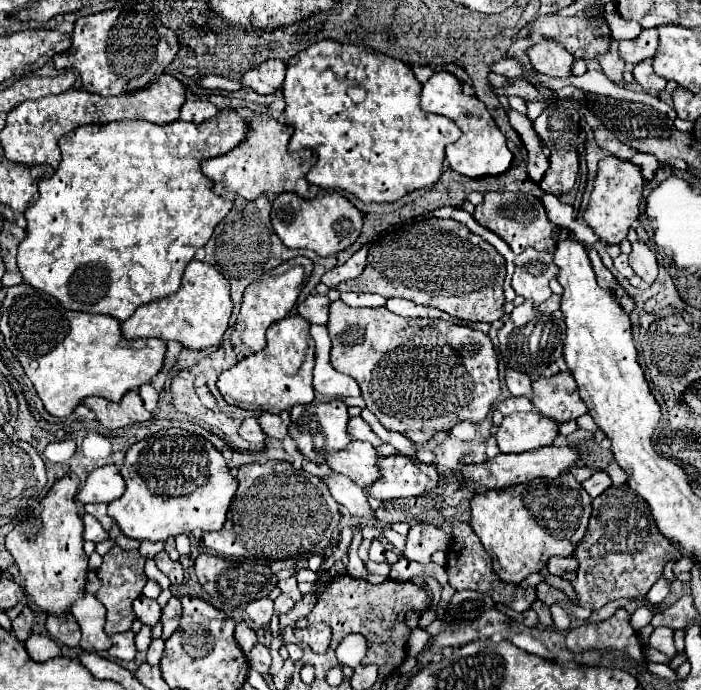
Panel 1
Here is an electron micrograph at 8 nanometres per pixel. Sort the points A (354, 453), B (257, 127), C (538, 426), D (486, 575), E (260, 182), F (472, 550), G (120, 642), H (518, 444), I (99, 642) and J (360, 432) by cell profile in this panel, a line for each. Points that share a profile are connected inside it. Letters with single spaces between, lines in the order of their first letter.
A
B E
C H
D F
G
I
J

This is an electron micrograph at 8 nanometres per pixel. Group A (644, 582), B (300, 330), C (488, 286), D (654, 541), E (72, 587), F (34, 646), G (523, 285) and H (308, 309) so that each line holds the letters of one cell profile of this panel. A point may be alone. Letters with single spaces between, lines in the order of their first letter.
A D
B
C
E
F
G
H

